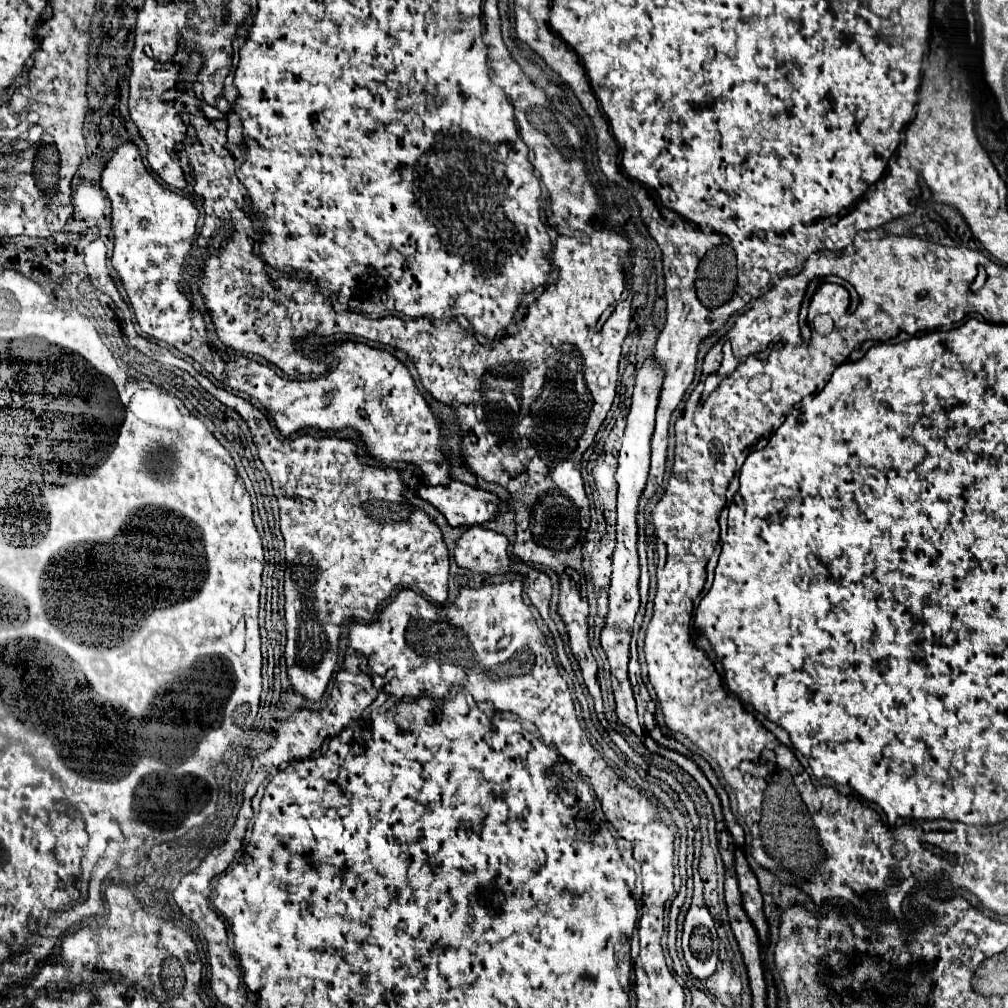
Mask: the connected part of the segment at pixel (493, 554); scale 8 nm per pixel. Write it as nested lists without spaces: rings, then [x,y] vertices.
[[[470,527],[458,539],[454,557],[460,567],[490,575],[514,572],[518,567],[517,562],[508,555],[506,535],[484,527]]]

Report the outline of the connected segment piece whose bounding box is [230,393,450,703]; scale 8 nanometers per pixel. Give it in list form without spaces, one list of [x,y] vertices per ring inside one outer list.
[[[230,393],[230,407],[246,419],[260,461],[270,473],[274,495],[280,501],[280,529],[284,537],[286,569],[284,597],[286,597],[286,667],[288,679],[296,695],[310,703],[320,703],[332,679],[338,661],[338,643],[344,627],[354,619],[372,621],[378,605],[394,593],[394,589],[418,589],[432,601],[444,605],[448,599],[448,547],[442,531],[424,511],[414,511],[404,497],[404,479],[398,469],[380,469],[366,465],[358,455],[358,445],[352,439],[338,437],[312,437],[300,435],[298,439],[280,439],[274,435],[266,415]]]

